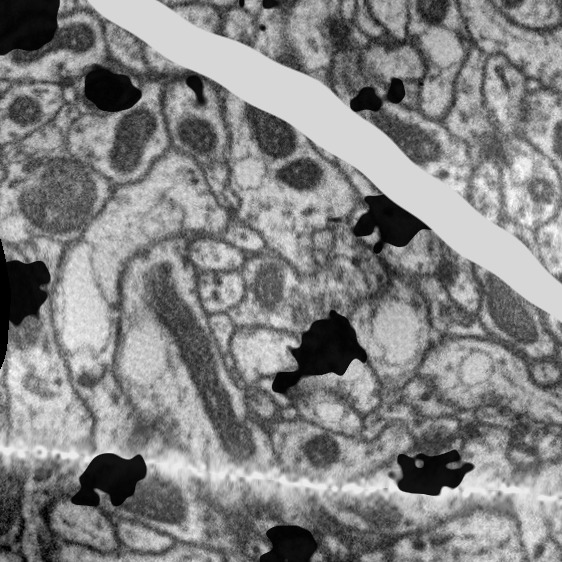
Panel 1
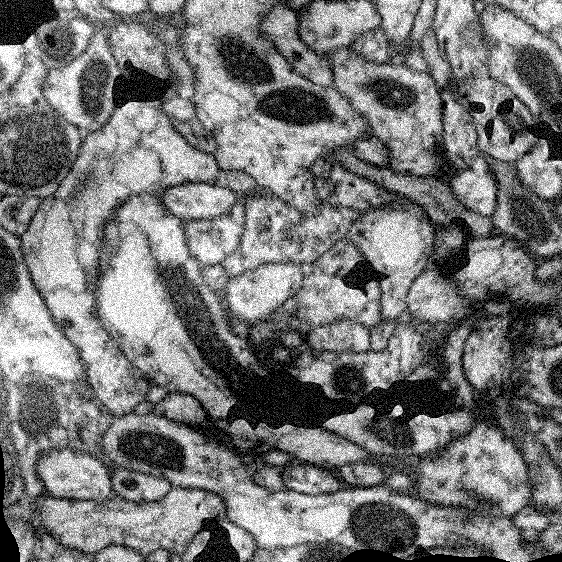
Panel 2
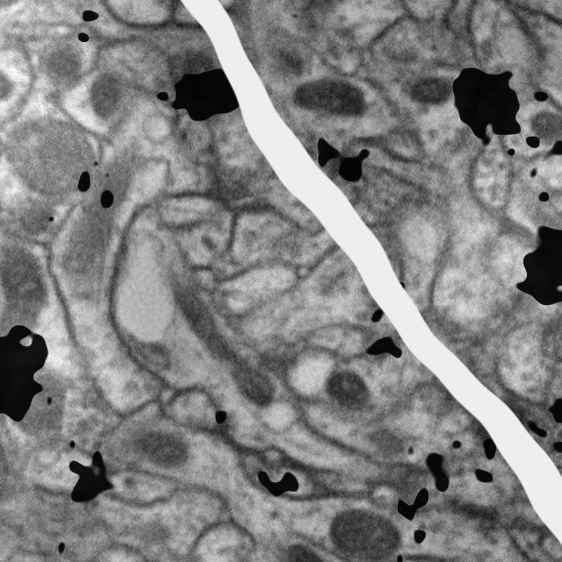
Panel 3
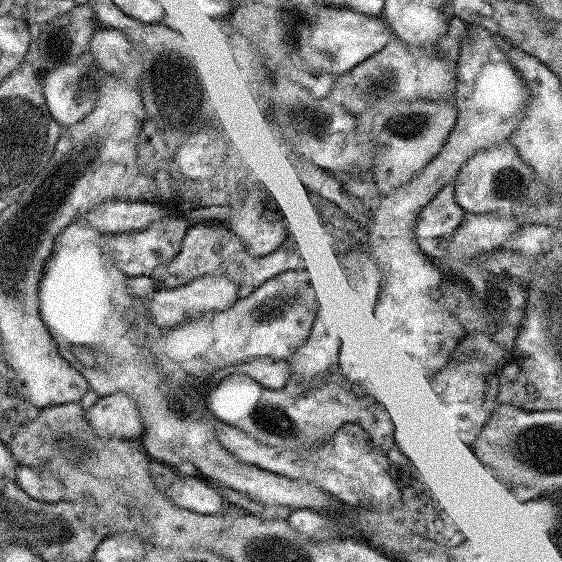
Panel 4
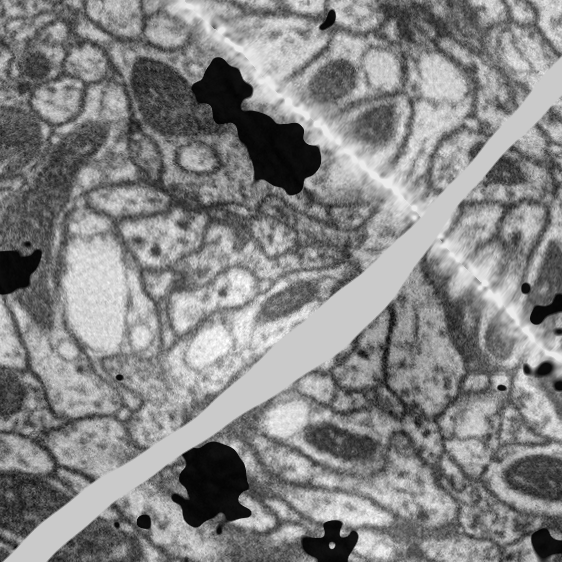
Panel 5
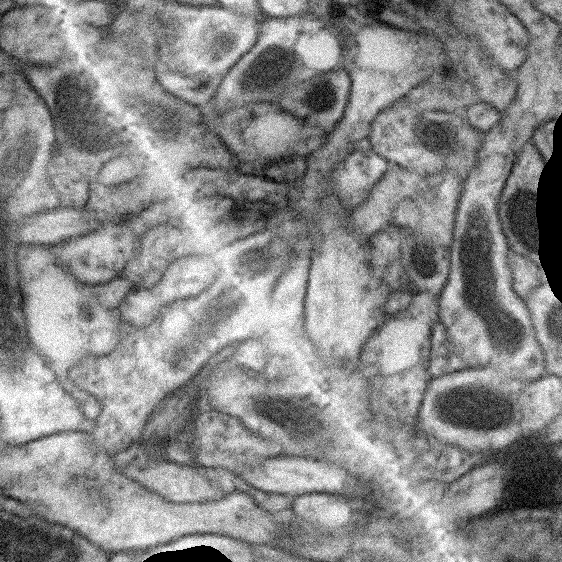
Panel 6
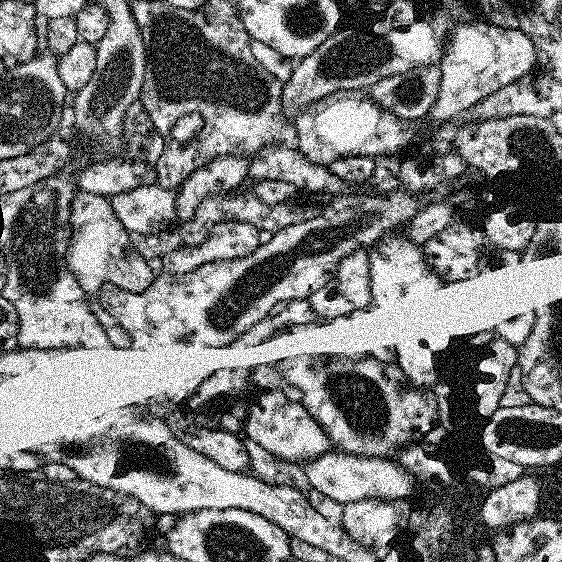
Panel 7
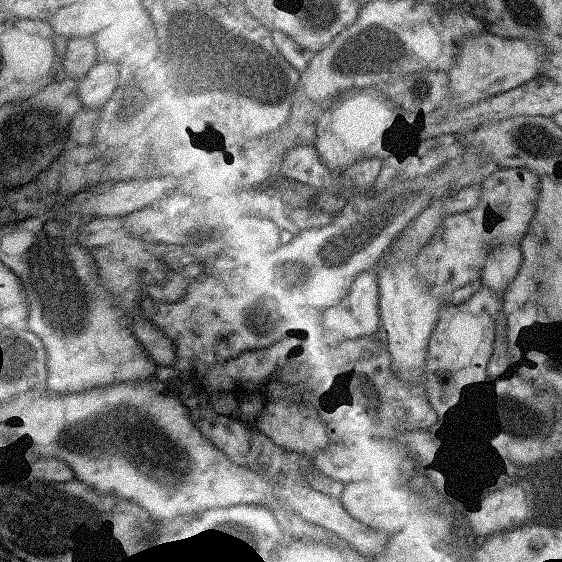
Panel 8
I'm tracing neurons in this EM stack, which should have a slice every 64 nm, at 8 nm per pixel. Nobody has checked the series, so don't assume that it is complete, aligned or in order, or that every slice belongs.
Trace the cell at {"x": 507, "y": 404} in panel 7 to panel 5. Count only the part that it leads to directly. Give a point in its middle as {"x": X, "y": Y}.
{"x": 513, "y": 431}

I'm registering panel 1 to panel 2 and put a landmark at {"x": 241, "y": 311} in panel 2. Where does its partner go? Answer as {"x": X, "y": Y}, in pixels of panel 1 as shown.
{"x": 240, "y": 361}

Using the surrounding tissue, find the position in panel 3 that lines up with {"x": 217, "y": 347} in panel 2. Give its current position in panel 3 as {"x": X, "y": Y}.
{"x": 224, "y": 344}

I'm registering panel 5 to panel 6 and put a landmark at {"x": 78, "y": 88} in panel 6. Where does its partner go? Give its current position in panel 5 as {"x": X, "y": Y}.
{"x": 150, "y": 74}

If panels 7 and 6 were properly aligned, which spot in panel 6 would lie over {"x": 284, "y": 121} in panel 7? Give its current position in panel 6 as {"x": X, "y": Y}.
{"x": 211, "y": 141}

